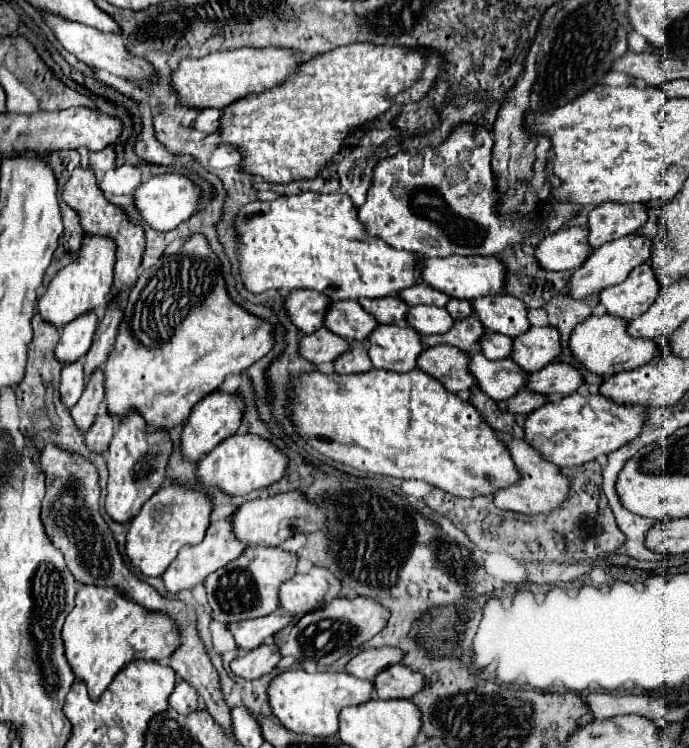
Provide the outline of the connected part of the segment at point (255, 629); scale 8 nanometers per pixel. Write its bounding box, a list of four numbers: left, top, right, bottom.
[230,612,294,650]

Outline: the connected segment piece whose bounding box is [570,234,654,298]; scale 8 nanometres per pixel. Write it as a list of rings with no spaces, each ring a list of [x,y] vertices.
[[[630,234],[624,238],[618,238],[614,242],[608,242],[596,250],[590,252],[590,258],[586,260],[586,264],[582,264],[578,270],[574,270],[572,278],[570,278],[570,294],[574,298],[586,298],[594,292],[604,290],[610,284],[620,284],[624,282],[624,278],[640,264],[644,264],[646,260],[650,260],[652,256],[652,238],[648,236],[640,236],[640,234]]]

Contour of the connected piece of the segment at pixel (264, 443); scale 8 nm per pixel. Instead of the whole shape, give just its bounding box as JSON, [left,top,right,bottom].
[196,434,288,496]

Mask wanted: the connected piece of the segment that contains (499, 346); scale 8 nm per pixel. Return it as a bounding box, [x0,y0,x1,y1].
[480,330,514,360]

